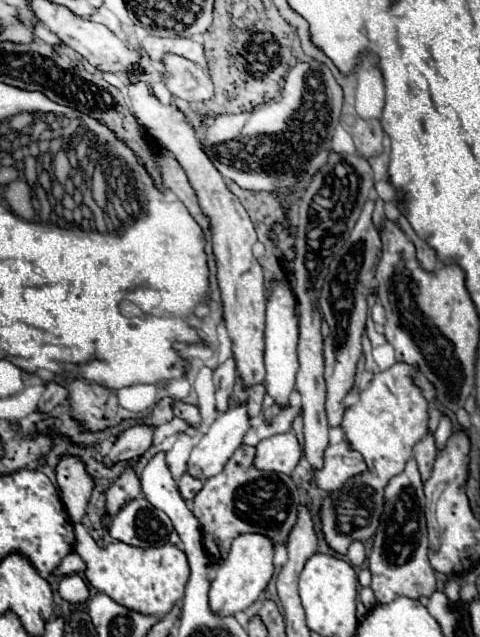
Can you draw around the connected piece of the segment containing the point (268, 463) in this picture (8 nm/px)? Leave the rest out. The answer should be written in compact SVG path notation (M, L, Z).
M294 432L276 434L256 444L256 468L268 472L290 474L300 462L302 448Z

